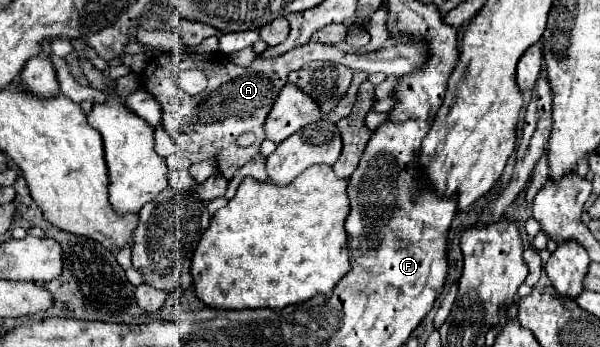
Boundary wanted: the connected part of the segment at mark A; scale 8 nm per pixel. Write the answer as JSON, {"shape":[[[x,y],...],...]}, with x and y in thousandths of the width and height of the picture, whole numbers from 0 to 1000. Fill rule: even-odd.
{"shape":[[[515,118],[502,135],[492,135],[465,164],[455,170],[435,170],[428,164],[415,193],[398,193],[392,182],[385,182],[372,153],[308,153],[292,164],[295,176],[295,199],[298,193],[328,193],[335,205],[342,205],[348,245],[338,268],[332,274],[312,274],[298,256],[298,245],[288,228],[288,205],[282,193],[272,187],[272,170],[282,164],[268,164],[268,170],[255,170],[245,199],[235,210],[235,245],[245,268],[252,268],[272,320],[272,349],[268,366],[288,395],[292,418],[298,418],[305,429],[305,447],[318,464],[318,470],[332,470],[342,464],[355,447],[362,447],[362,470],[365,470],[365,493],[375,516],[385,516],[388,499],[395,487],[402,487],[408,470],[415,470],[425,441],[432,435],[432,412],[438,406],[438,354],[442,337],[448,326],[448,314],[455,308],[458,280],[465,274],[468,251],[478,239],[478,216],[485,205],[495,205],[498,193],[505,193],[508,182],[518,176],[555,176],[555,182],[568,182],[575,193],[585,193],[588,205],[608,205],[608,210],[642,210],[642,216],[675,216],[678,205],[698,193],[698,182],[708,170],[712,147],[705,130],[655,130],[655,135],[642,135],[622,153],[578,153],[568,147],[555,130],[538,130],[538,124],[525,124]],[[402,383],[425,383],[428,406],[418,424],[398,424],[392,406]]]}

